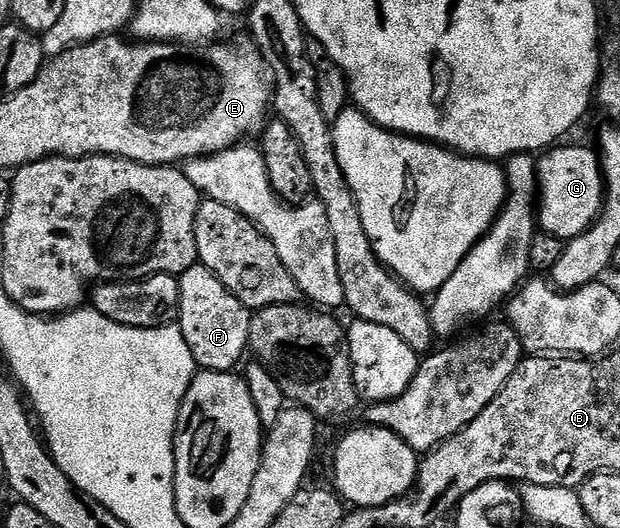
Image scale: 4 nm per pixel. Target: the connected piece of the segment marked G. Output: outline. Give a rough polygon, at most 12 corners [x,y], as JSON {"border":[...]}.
{"border":[[558,144],[536,164],[536,222],[569,240],[602,213],[600,158]]}

